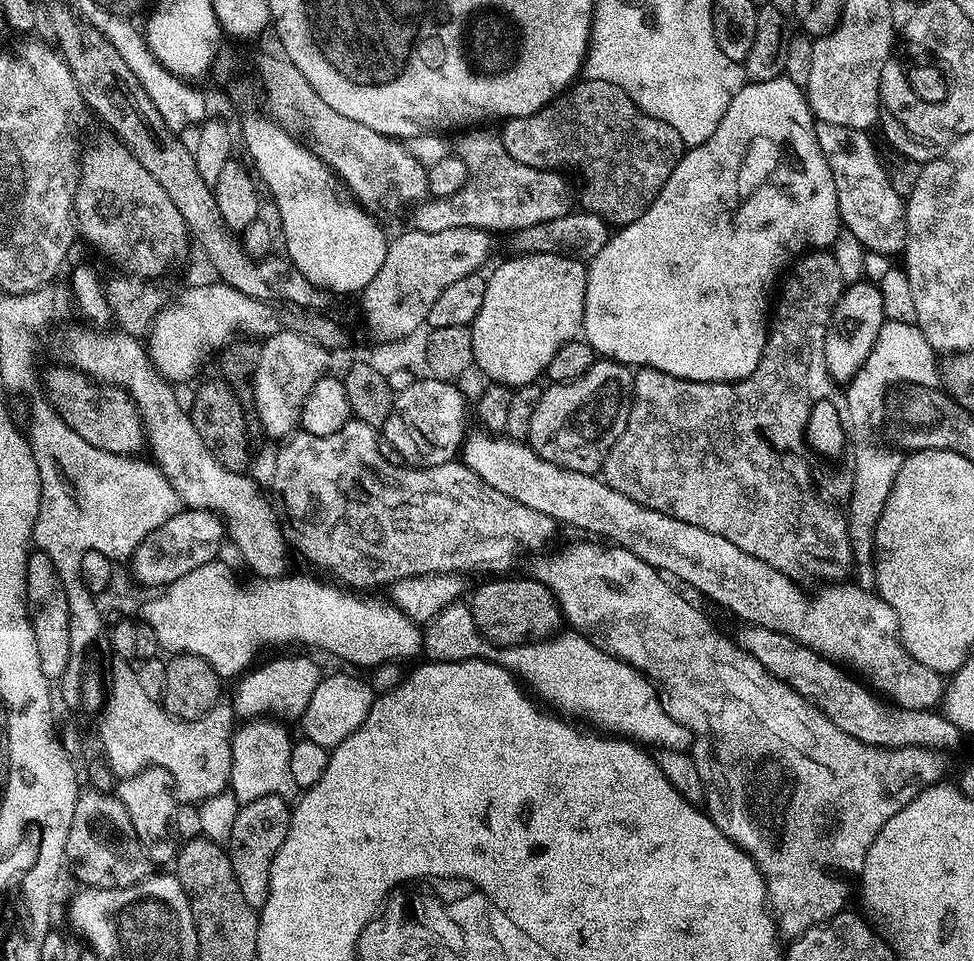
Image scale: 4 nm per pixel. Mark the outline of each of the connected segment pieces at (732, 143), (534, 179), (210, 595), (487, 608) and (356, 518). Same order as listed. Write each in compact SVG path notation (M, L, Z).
M788 74L745 83L744 87L738 90L738 94L734 94L734 102L726 106L726 114L722 114L722 122L718 122L718 130L714 130L714 134L710 134L710 138L706 138L706 142L702 142L697 148L688 148L685 151L674 174L670 174L666 186L662 186L658 198L654 198L646 214L613 231L608 237L606 246L602 246L602 250L598 250L598 254L594 254L587 261L588 277L582 336L596 351L597 357L617 360L619 364L625 366L657 368L683 380L731 382L745 380L746 377L754 374L768 341L770 305L773 303L774 289L782 273L793 261L809 250L831 249L836 243L836 237L842 231L838 194L834 190L834 178L830 166L818 146L816 126L817 121L812 115L812 107L808 105L805 89L801 85L799 88Z
M476 130L465 131L465 136L454 144L455 155L460 156L468 167L468 181L452 196L428 198L415 205L415 227L419 231L494 228L506 234L538 222L550 222L550 218L562 218L573 211L574 188L572 192L571 186L559 176L559 171L526 166L513 158L497 133L495 136L492 132L472 131Z
M219 559L209 561L208 564L198 566L196 570L190 570L188 574L182 578L178 578L173 584L167 585L159 594L148 604L148 616L146 622L154 630L154 634L158 634L158 642L161 649L168 654L179 654L189 652L195 656L200 656L206 662L210 662L210 666L218 673L221 678L228 676L239 677L241 673L249 667L247 665L252 660L252 655L255 654L256 648L262 644L288 644L291 640L301 640L304 644L313 644L316 648L329 648L336 656L344 656L344 660L348 664L357 664L358 667L364 670L375 669L372 662L372 598L359 600L352 592L343 592L340 588L335 588L332 584L323 584L320 580L311 580L308 576L292 576L293 574L285 574L275 578L256 578L253 579L253 584L249 588L240 588L238 581L232 577L232 572L226 565L220 564Z
M543 579L488 580L473 590L470 607L478 630L492 646L511 646L543 640L561 627L560 603Z
M353 418L346 426L342 426L342 430L325 436L297 430L277 447L281 448L276 452L276 465L272 468L272 484L276 487L281 502L284 503L283 515L285 517L288 515L292 519L292 528L300 539L300 548L312 563L321 564L324 568L332 568L335 564L357 564L360 568L385 568L386 571L393 572L393 577L396 578L429 572L460 574L463 568L496 568L499 564L506 563L516 551L528 552L531 548L540 548L555 534L556 528L558 529L557 521L515 500L510 494L504 494L502 490L496 490L494 486L482 482L482 478L478 478L478 474L474 474L474 470L470 470L462 462L428 464L423 466L424 468L403 468L400 464L391 464L380 449L380 436L376 432L379 431L373 425Z

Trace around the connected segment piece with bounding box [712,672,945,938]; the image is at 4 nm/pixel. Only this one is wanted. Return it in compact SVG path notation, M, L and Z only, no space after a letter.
M769 672L768 688L764 688L764 684L760 684L760 688L752 688L752 716L740 716L740 712L732 716L732 708L736 708L736 704L712 704L712 716L720 716L720 728L716 728L716 732L724 736L724 740L720 740L720 757L715 763L719 767L724 767L724 784L729 792L728 817L722 820L722 827L728 833L728 837L744 849L752 857L752 861L759 866L764 876L764 883L768 886L768 899L777 929L788 938L803 936L811 928L823 924L834 916L839 916L849 907L848 895L852 892L852 876L859 877L863 873L866 854L874 838L878 838L882 826L886 826L886 822L890 822L890 818L894 818L894 814L898 814L898 810L902 810L902 806L910 803L923 788L941 783L945 779L944 760L940 757L943 755L937 749L923 746L882 748L879 744L867 744L846 734L846 730L838 727L819 703L811 704L808 700L811 699L799 688Z

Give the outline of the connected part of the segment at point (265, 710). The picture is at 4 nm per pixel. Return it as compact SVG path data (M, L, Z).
M286 656L252 671L247 671L237 681L238 688L232 698L235 715L246 720L262 715L282 720L303 717L306 706L310 704L310 695L324 677L317 662L308 656Z

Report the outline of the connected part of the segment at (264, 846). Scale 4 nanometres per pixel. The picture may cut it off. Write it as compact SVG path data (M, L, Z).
M264 796L240 804L240 813L234 818L234 830L230 830L226 851L238 882L238 890L242 890L242 898L246 898L252 908L259 910L264 907L270 890L272 863L282 842L286 842L291 821L289 801L281 797Z

